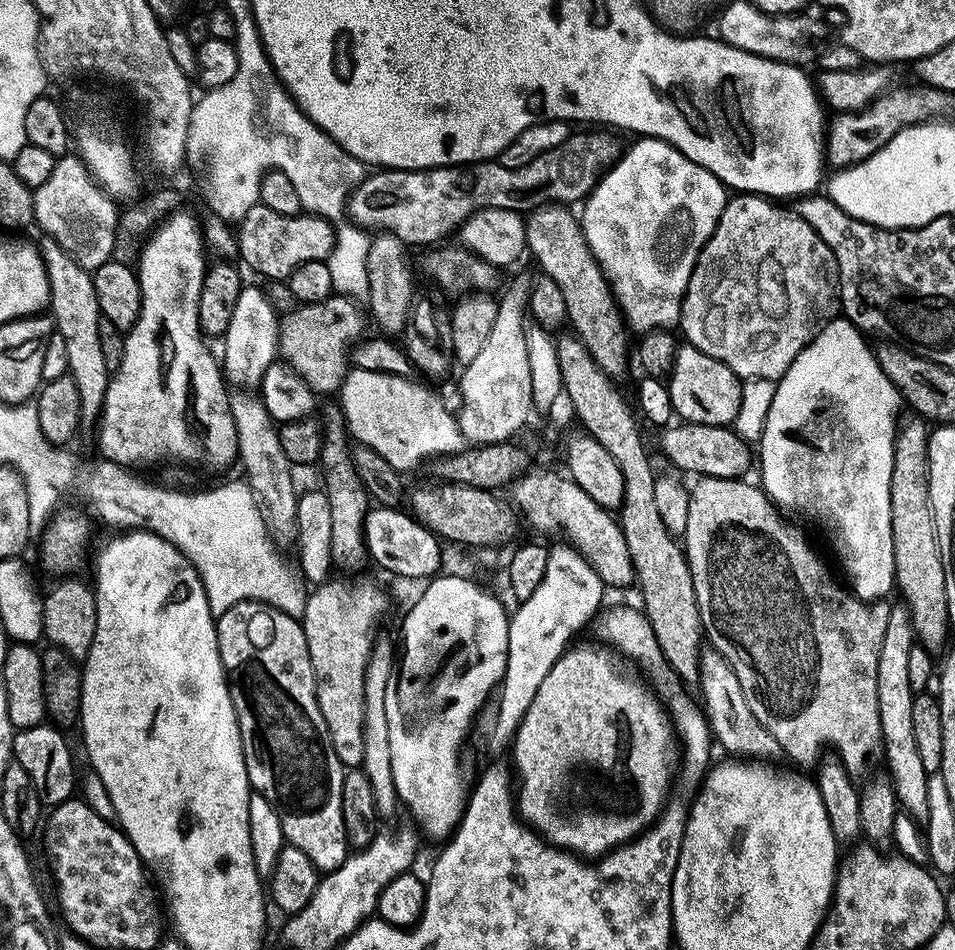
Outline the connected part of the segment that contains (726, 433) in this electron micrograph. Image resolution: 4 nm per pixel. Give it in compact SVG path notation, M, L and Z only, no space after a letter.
M677 423L669 426L659 433L660 448L664 451L666 459L670 460L677 473L689 472L692 478L718 478L719 480L739 480L747 477L747 472L754 468L754 448L749 441L736 435L732 428L719 428L718 426L698 426L697 424Z

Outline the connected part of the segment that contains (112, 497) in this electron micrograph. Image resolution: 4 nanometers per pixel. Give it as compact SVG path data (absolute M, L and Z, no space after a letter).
M100 462L88 476L86 496L89 506L96 511L100 519L108 524L117 524L125 533L152 532L158 538L173 544L198 570L213 616L218 618L234 606L255 602L269 604L271 608L277 608L287 616L303 617L309 593L304 592L305 585L292 577L287 562L280 557L280 552L276 549L277 541L268 535L264 516L256 504L251 488L243 479L236 480L233 484L224 484L213 492L200 492L197 496L191 496L188 492L171 492L168 488L155 488L154 485L139 480L135 474L135 471L122 465Z

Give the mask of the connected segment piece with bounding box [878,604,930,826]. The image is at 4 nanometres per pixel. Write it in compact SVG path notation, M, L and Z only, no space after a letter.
M907 605L893 607L890 624L887 626L885 641L878 666L879 717L882 720L884 758L888 760L890 780L896 792L897 803L909 814L917 825L924 826L930 818L928 786L930 774L925 770L918 753L918 742L914 731L914 702L916 693L910 686L910 652L916 647L912 615Z

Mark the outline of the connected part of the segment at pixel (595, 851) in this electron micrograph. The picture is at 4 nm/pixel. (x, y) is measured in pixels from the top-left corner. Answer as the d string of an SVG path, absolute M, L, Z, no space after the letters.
M604 646L599 647L573 647L565 652L564 657L554 666L554 670L550 670L550 674L546 674L546 682L542 682L526 718L520 723L520 729L515 734L514 747L511 749L511 751L513 750L512 756L516 759L514 772L518 777L518 815L521 821L539 833L553 848L573 853L580 858L603 858L609 852L623 848L625 844L630 844L633 840L643 836L653 824L659 821L669 803L668 791L672 788L674 725L665 705L663 708L660 705L659 698L638 684L634 677L624 674L623 670L620 669L619 662L621 663L621 661L613 651Z

